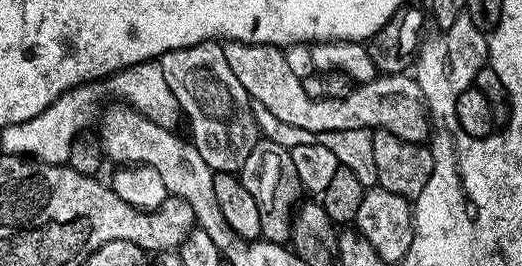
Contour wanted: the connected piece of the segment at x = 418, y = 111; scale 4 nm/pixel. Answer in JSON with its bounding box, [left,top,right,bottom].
[224,40,432,144]

